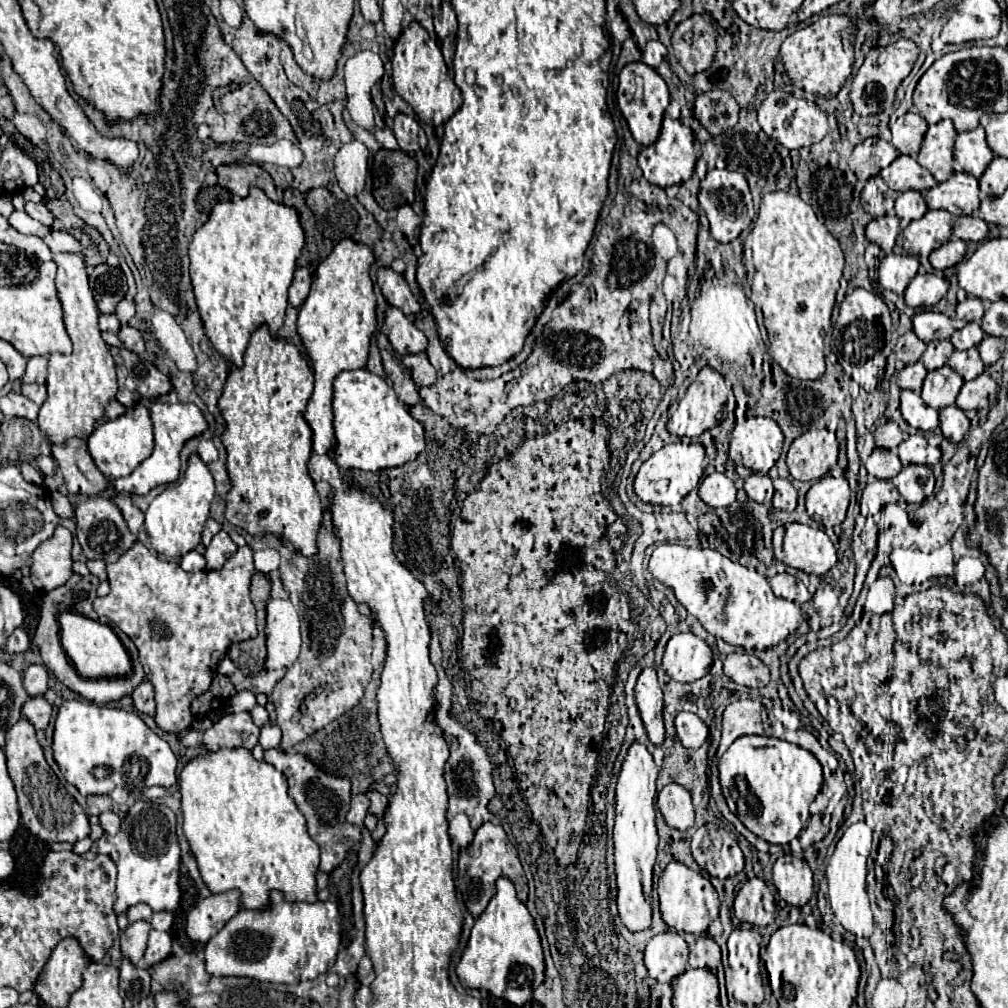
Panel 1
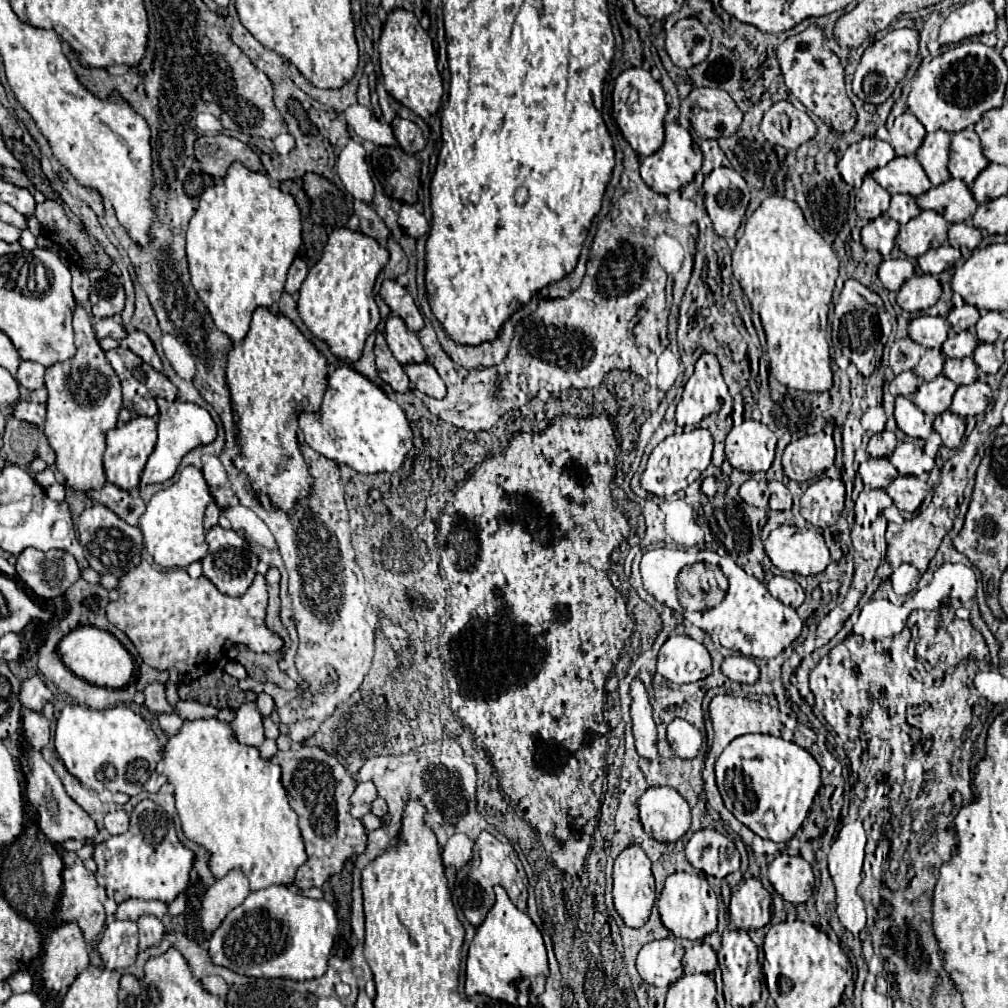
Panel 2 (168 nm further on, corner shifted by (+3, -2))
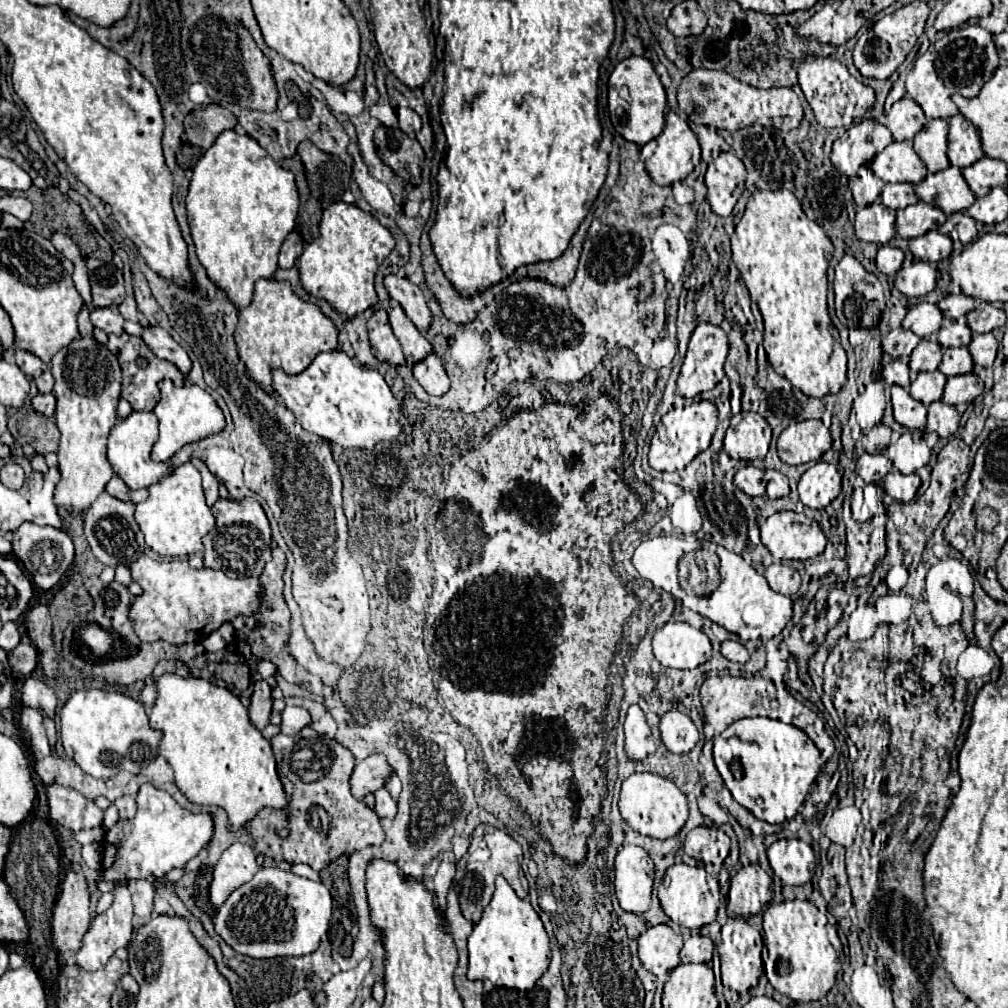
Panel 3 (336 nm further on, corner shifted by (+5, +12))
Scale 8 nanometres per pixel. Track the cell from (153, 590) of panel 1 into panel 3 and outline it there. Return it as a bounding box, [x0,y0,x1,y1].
[129,554,263,646]

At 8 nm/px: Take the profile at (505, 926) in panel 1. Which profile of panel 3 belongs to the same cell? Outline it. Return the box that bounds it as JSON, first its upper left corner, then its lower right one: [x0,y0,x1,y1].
[467,876,549,990]

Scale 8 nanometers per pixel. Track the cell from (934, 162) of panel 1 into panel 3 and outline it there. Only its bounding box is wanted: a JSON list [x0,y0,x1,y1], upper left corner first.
[915,120,949,172]

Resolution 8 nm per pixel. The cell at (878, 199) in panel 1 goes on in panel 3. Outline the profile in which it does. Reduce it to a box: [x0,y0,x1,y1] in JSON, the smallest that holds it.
[849,166,885,208]

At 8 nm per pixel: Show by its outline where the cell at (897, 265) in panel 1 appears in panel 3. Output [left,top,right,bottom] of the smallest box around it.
[877,246,903,276]

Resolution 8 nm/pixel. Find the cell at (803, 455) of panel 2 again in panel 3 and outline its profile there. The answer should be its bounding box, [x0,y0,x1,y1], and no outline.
[777,420,832,466]

